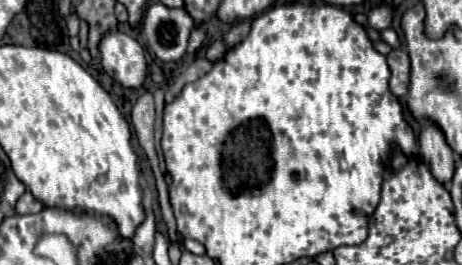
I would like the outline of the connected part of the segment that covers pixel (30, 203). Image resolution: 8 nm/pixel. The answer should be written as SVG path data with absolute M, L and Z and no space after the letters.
M26 190L24 194L22 194L22 198L16 202L16 212L18 214L36 214L36 212L40 212L44 206L42 206L42 202L38 202L32 194L30 194L30 190Z

